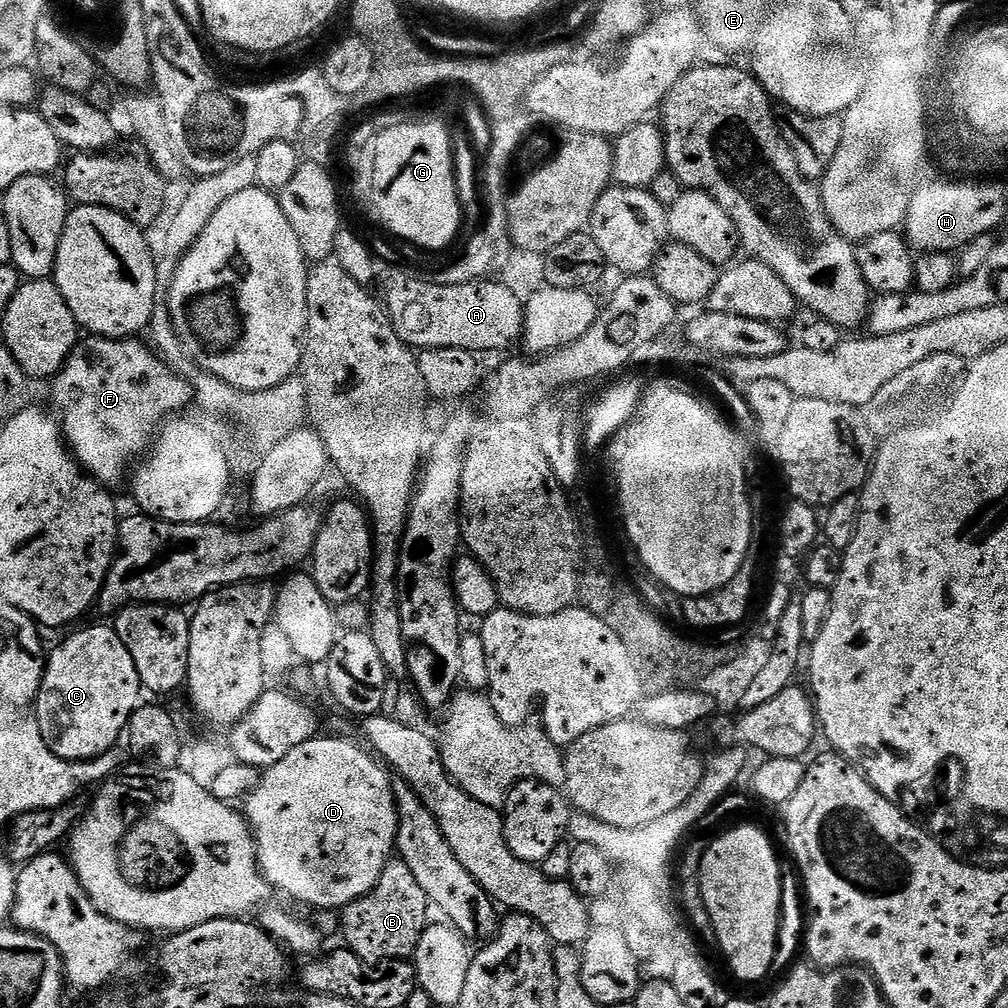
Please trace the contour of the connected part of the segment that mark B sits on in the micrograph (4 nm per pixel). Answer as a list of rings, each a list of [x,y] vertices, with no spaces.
[[[398,858],[389,859],[374,887],[342,910],[338,924],[342,932],[344,928],[343,943],[358,958],[371,964],[411,957],[429,923],[428,908],[426,890],[418,886],[410,866]]]

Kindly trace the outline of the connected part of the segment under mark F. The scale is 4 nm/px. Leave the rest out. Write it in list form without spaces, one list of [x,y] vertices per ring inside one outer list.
[[[89,335],[84,339],[77,343],[64,367],[51,381],[51,407],[58,413],[65,441],[75,456],[76,463],[101,484],[113,486],[112,484],[123,482],[128,463],[139,452],[144,454],[149,451],[157,429],[169,418],[183,413],[180,411],[188,403],[191,405],[194,397],[192,388],[183,375],[179,371],[175,372],[172,369],[175,367],[169,361],[160,359],[145,341],[145,345],[140,341],[140,338],[109,340],[106,336]]]

